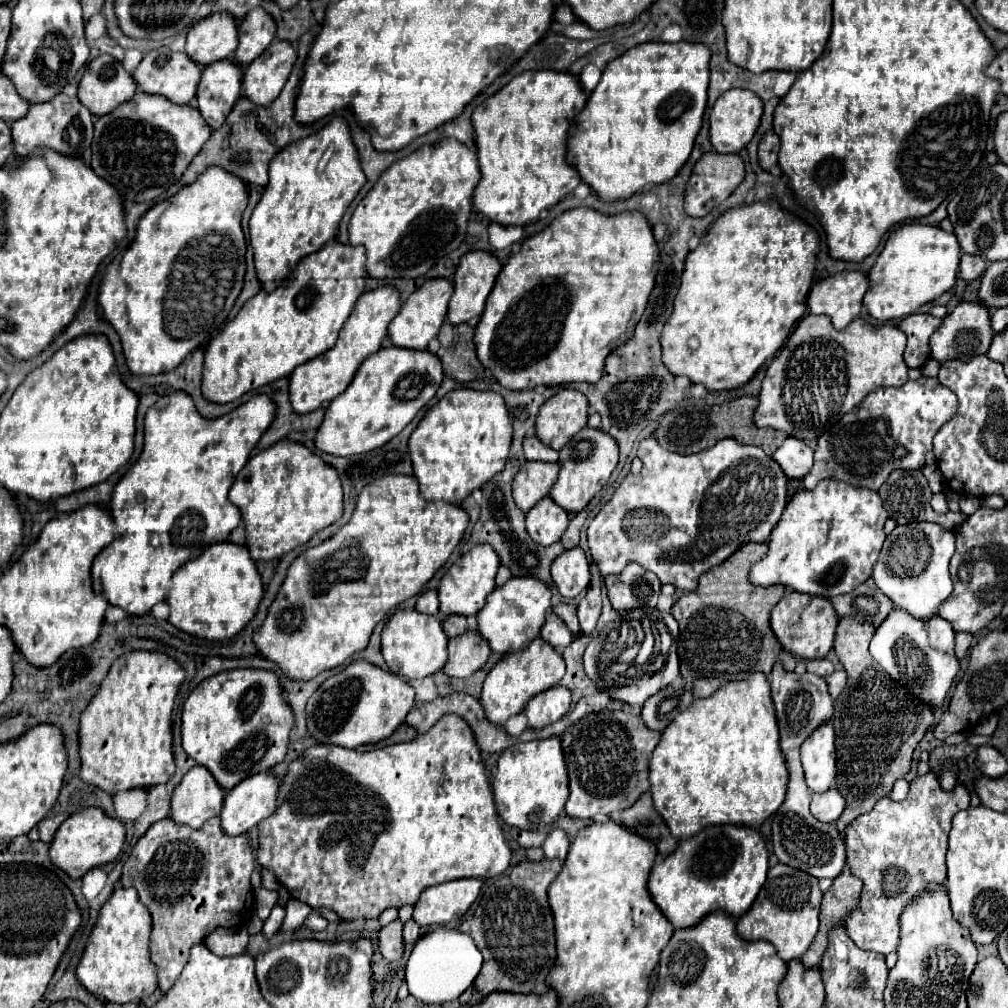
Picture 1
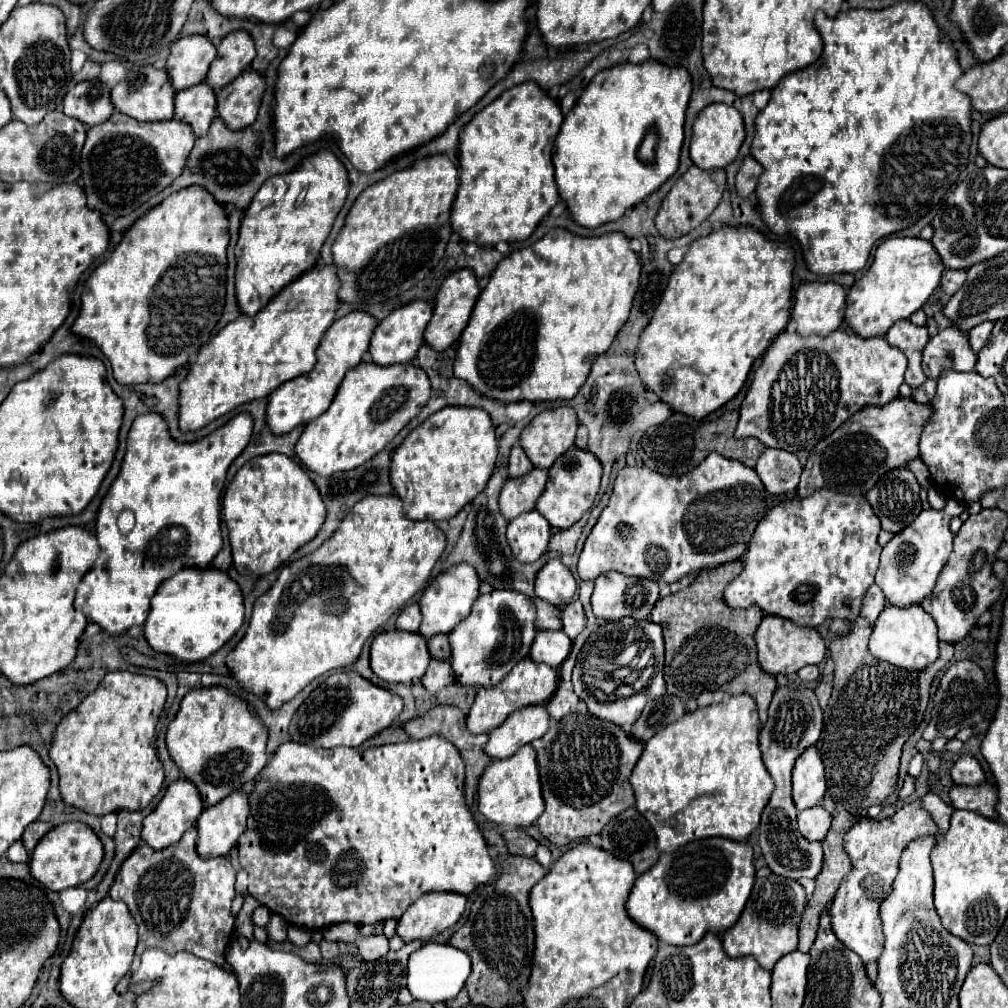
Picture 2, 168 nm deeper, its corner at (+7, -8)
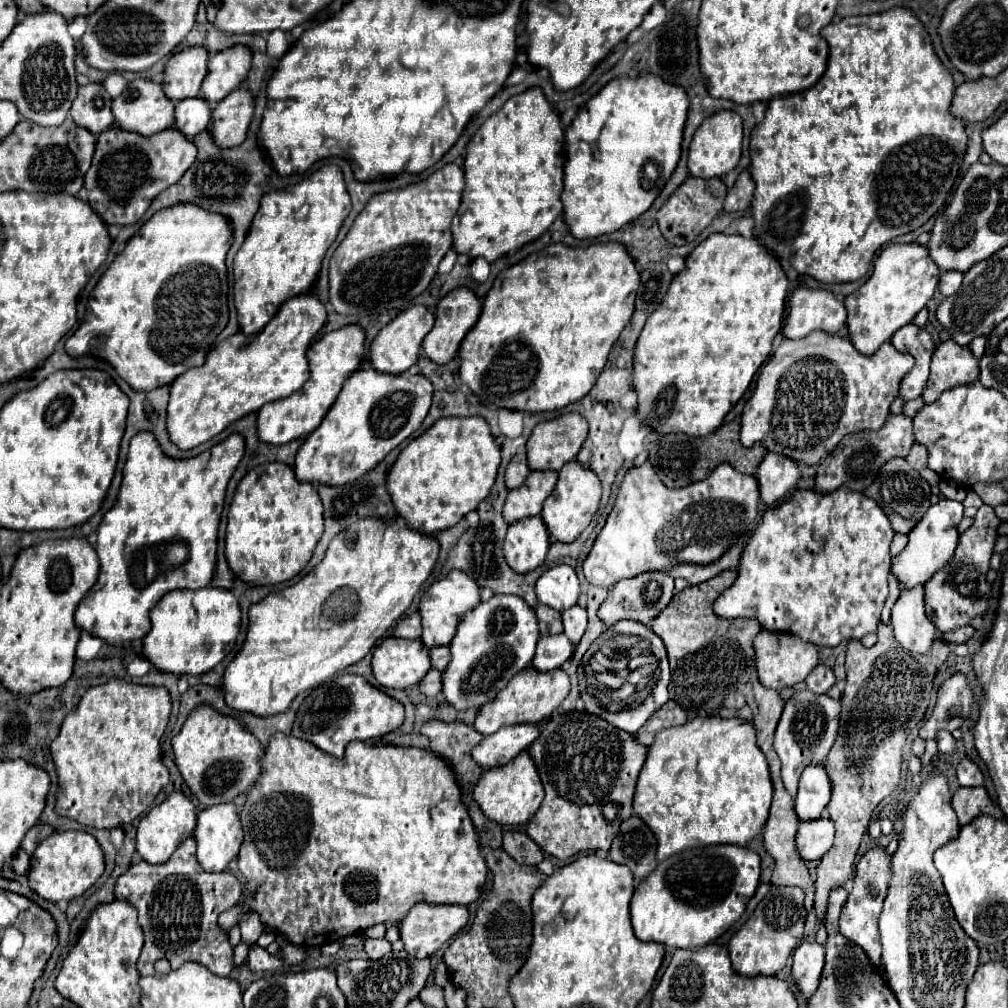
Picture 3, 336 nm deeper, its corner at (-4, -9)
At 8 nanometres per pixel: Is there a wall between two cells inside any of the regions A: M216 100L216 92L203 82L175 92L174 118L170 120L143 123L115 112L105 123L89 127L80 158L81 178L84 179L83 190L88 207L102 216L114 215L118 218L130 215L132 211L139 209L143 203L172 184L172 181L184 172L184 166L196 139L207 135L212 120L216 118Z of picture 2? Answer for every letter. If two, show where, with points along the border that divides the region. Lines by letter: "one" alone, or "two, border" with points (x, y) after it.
A: two, border (174, 118), (183, 120), (197, 137)

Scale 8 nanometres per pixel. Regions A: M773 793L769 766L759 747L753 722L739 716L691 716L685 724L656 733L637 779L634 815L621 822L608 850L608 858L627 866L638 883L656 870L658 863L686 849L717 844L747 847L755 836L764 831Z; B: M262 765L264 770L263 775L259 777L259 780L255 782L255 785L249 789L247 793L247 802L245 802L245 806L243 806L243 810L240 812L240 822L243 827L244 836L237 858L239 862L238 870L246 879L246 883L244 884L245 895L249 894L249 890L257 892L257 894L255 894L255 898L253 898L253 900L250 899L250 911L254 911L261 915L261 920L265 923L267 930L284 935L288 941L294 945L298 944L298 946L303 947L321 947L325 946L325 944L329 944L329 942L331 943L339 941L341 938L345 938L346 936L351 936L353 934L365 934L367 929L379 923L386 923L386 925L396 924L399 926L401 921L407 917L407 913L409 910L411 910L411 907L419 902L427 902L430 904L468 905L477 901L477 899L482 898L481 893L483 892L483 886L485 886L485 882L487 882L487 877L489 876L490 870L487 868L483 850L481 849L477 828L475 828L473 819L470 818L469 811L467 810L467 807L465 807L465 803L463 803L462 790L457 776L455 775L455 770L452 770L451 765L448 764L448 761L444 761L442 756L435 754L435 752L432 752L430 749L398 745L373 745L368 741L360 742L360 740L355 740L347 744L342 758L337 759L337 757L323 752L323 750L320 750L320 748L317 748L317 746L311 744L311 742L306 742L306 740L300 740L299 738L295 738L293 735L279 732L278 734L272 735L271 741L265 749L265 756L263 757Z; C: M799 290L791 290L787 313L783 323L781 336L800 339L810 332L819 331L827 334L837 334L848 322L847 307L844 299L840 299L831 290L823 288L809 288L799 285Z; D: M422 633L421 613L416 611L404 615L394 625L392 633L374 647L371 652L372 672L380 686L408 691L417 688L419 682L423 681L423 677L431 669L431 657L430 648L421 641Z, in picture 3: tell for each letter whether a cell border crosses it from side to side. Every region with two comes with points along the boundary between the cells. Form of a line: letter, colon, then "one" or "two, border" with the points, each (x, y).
A: two, border (634, 815), (638, 815), (650, 827), (656, 837), (655, 856), (658, 862)
B: one
C: one
D: two, border (392, 633), (398, 637), (420, 639)

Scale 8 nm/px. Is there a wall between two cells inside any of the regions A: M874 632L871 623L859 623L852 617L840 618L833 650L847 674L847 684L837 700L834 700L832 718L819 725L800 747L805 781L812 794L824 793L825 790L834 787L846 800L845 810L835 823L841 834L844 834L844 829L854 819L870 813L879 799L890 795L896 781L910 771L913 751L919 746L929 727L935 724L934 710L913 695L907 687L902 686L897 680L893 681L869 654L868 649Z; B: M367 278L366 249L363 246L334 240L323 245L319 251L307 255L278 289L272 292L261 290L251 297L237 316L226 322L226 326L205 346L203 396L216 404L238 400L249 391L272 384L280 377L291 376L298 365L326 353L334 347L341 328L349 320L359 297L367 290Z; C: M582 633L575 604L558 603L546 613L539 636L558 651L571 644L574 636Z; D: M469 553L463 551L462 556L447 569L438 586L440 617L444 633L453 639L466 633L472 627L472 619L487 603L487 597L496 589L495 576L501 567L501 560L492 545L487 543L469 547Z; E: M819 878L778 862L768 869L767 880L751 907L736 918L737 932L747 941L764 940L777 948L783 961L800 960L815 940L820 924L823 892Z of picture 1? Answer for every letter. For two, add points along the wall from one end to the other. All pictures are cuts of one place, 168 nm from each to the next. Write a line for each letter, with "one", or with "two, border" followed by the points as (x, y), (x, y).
A: two, border (831, 719), (834, 729), (836, 766), (833, 786)
B: one
C: two, border (550, 609), (563, 622), (574, 635)
D: two, border (442, 617), (454, 613), (463, 614), (470, 618)
E: one

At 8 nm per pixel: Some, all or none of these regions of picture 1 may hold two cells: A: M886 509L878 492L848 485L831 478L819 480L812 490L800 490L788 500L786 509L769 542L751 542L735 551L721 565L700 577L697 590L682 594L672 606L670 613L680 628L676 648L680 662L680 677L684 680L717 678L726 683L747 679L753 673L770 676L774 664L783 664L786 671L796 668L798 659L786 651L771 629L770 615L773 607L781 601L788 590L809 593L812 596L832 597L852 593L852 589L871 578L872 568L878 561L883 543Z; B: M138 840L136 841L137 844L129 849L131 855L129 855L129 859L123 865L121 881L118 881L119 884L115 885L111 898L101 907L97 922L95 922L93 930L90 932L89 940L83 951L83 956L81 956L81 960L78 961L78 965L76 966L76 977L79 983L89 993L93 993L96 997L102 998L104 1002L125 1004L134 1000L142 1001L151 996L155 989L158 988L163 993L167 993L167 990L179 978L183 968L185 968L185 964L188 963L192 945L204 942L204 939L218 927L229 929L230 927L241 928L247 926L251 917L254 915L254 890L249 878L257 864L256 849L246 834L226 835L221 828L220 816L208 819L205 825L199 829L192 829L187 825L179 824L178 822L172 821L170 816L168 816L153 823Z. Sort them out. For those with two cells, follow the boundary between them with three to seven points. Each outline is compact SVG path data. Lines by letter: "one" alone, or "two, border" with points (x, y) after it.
A: two, border (768, 542), (767, 552), (750, 567), (749, 579), (763, 587), (780, 583), (788, 589)
B: two, border (118, 884), (132, 887), (150, 913), (149, 951), (150, 958), (158, 969), (158, 987)

